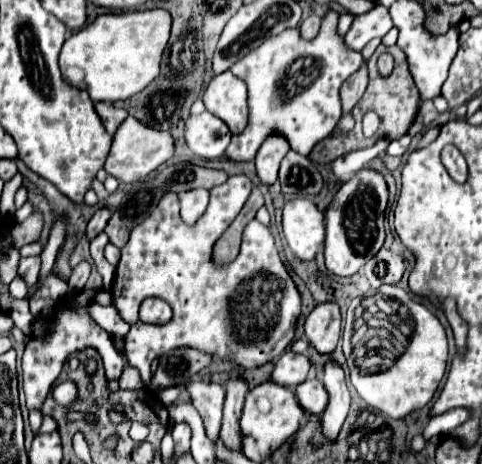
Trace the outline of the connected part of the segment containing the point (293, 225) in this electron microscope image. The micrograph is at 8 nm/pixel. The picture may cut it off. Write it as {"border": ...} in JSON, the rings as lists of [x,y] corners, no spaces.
{"border":[[[290,199],[282,211],[282,227],[288,247],[298,259],[314,259],[318,253],[318,245],[324,243],[324,215],[310,199]]]}

